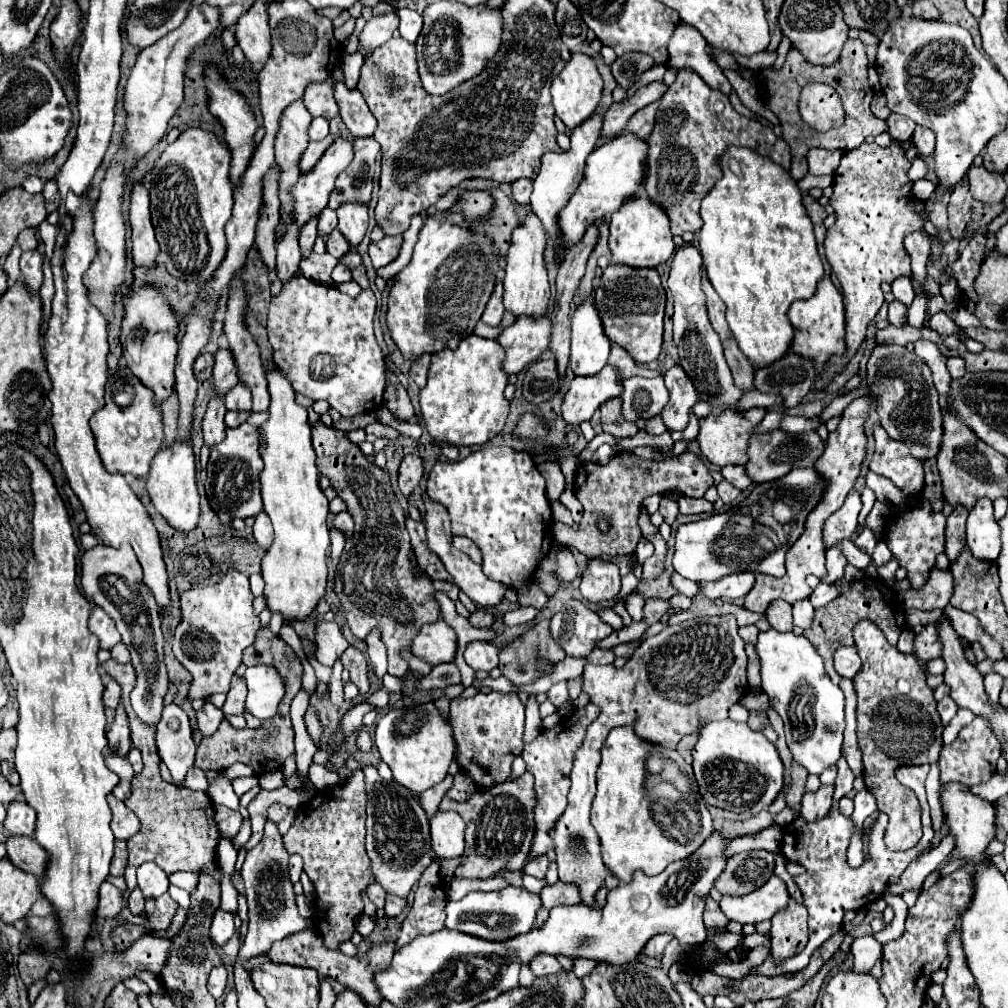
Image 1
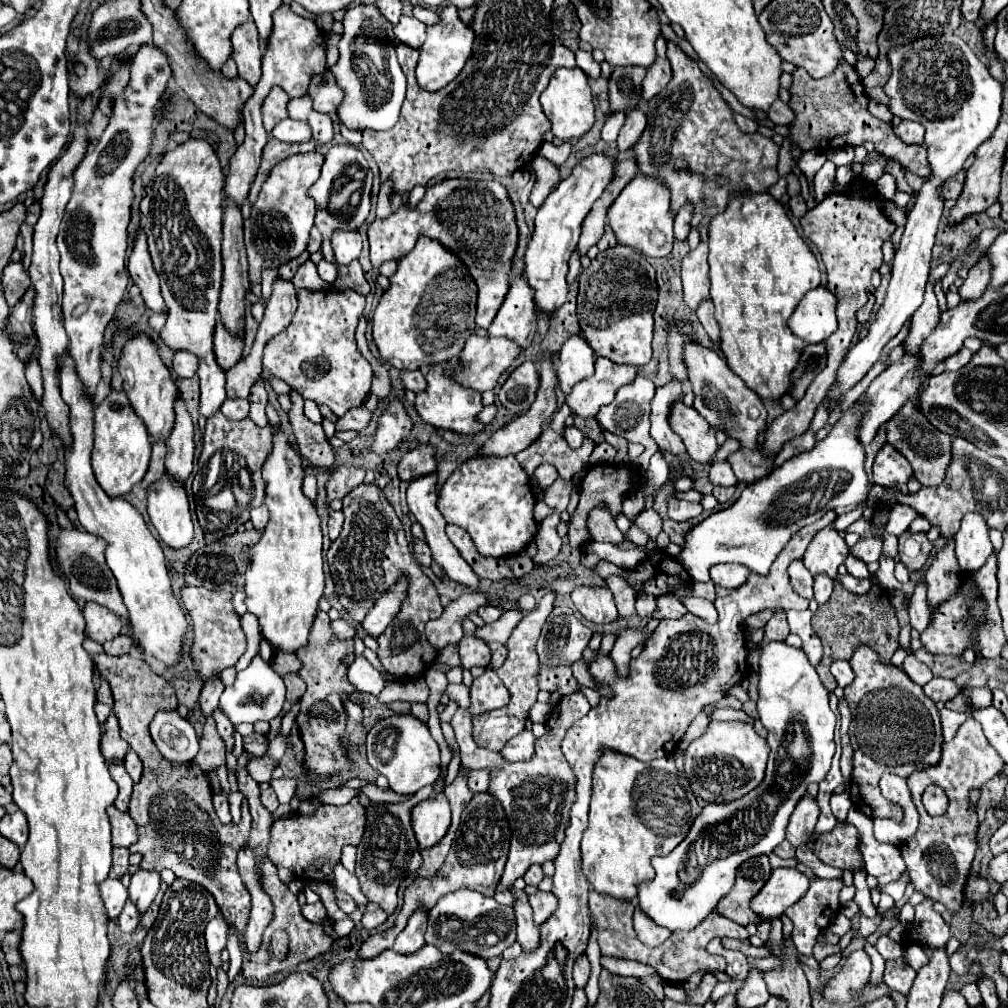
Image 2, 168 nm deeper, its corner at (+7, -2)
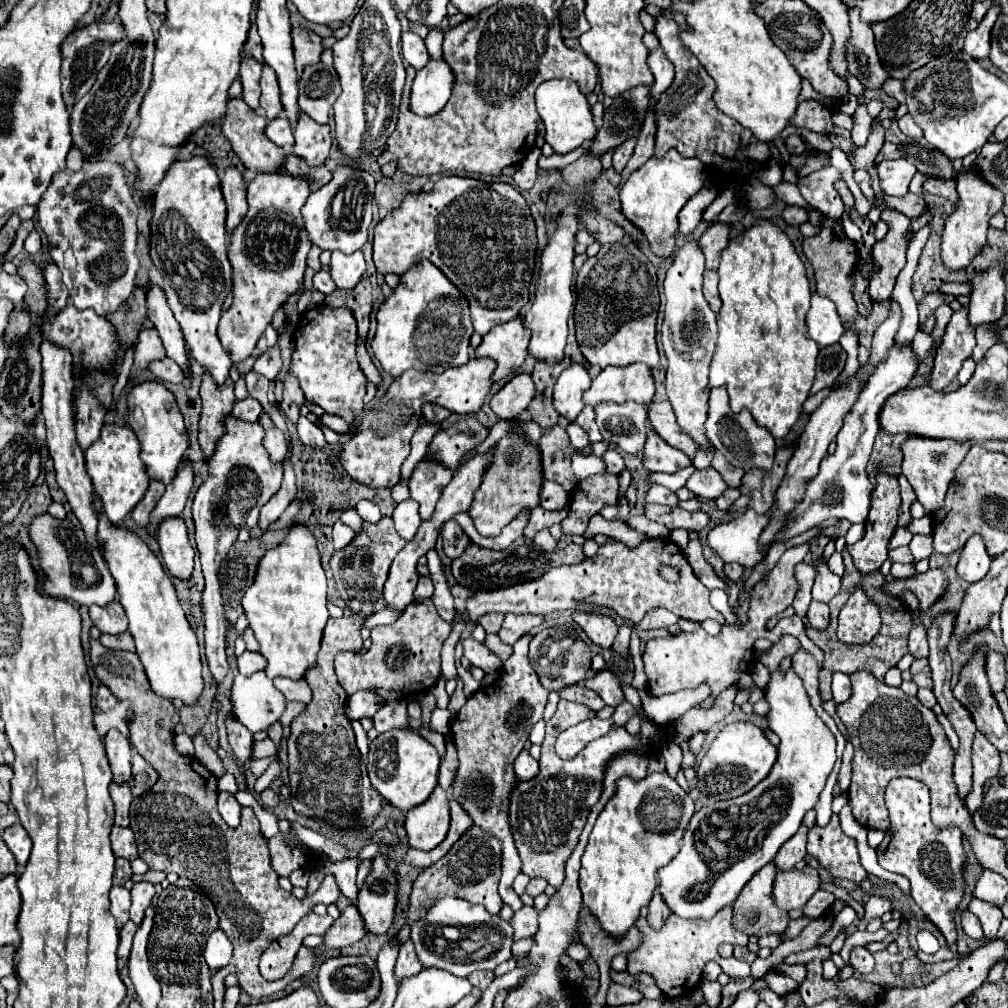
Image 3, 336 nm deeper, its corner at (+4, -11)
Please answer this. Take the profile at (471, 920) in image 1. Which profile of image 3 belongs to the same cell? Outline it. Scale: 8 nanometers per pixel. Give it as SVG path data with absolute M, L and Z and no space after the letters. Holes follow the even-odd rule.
M446 896L428 910L424 922L412 924L410 938L416 944L422 966L444 968L456 976L468 976L474 970L494 970L504 960L512 958L510 948L514 942L514 928L500 916L490 914L482 904L472 904L460 898ZM444 928L456 928L460 936L444 936Z

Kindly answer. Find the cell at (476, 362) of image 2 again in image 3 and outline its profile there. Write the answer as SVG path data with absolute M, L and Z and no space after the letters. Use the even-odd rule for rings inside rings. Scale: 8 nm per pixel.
M470 356L470 360L464 364L464 366L456 366L456 368L448 368L446 372L442 374L432 374L432 372L418 372L418 370L412 370L412 372L404 372L404 376L396 378L392 382L392 386L388 388L388 392L382 396L382 398L376 398L368 410L364 410L364 416L360 416L360 426L354 430L354 438L348 440L344 446L342 446L342 452L340 452L340 460L344 464L344 468L348 470L348 474L352 478L356 478L358 482L364 482L364 484L370 484L374 488L380 488L380 486L394 486L398 480L400 480L400 466L402 462L406 460L406 456L410 454L410 438L416 430L416 426L420 424L418 418L422 414L422 404L424 402L434 402L434 404L440 404L440 406L446 406L448 410L454 410L458 414L468 414L468 412L478 412L494 384L492 380L492 374L496 370L496 362L492 358L478 358L478 356Z

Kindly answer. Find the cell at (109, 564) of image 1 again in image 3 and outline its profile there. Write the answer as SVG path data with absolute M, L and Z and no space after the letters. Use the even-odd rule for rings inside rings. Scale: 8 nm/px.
M50 514L34 518L30 526L30 538L38 548L40 568L46 572L44 592L48 596L66 598L84 606L108 606L116 600L116 584L108 572L102 552L98 552L98 548L86 540L86 534L74 514L70 514L70 520L56 520Z

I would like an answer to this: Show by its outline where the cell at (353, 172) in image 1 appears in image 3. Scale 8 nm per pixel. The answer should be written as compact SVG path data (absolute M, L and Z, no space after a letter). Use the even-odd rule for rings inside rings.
M338 166L328 184L312 192L302 206L302 216L310 242L322 250L340 250L352 254L360 250L368 238L368 226L372 220L372 196L374 196L374 176L362 168Z

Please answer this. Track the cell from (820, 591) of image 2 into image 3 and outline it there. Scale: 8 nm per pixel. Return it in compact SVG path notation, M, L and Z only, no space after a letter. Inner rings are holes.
M814 600L814 602L810 604L806 616L808 616L808 620L810 620L810 626L814 626L814 628L826 628L826 626L828 626L828 620L830 620L828 604Z

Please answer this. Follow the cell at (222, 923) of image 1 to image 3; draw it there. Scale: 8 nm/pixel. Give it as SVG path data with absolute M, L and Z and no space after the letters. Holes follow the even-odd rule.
M218 928L210 934L206 948L204 948L204 960L210 966L212 972L216 972L218 968L226 966L232 958L232 942L228 940L228 936Z

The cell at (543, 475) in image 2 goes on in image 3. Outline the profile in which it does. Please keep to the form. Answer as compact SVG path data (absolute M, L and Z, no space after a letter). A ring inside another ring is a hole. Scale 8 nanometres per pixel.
M558 424L548 428L542 434L538 448L540 448L540 462L542 462L544 478L560 484L564 490L570 492L576 486L576 478L572 476L568 456L572 456L572 452L578 452L578 450L574 450L568 444L566 430Z

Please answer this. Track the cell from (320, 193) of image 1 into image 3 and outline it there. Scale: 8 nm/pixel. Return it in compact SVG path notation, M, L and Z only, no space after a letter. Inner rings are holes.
M286 170L282 172L260 172L248 186L248 214L240 222L240 228L236 228L230 248L228 248L228 260L234 268L234 304L222 312L222 318L218 322L218 338L222 346L228 350L230 360L234 364L246 360L252 350L256 348L258 338L264 334L268 322L272 320L272 314L278 310L278 306L284 304L284 300L298 290L298 284L304 278L306 268L306 256L310 252L310 238L308 230L304 228L304 218L300 208L304 206L306 198L310 194L310 182L304 176L292 176Z

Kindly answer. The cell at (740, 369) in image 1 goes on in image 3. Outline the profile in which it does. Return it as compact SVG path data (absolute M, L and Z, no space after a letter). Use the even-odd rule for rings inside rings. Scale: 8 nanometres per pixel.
M706 270L706 274L704 274L704 296L706 296L708 304L712 306L712 312L718 314L722 300L718 296L718 274L712 270Z

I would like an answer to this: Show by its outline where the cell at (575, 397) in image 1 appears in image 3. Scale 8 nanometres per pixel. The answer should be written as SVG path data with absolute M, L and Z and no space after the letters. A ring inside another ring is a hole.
M644 364L632 366L608 366L594 380L592 386L584 392L584 404L598 406L602 402L624 404L626 400L634 402L652 402L654 380L650 368Z

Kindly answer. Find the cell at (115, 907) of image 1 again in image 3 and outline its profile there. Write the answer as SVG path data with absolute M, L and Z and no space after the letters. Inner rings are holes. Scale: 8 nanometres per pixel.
M112 886L110 890L110 912L118 924L126 924L130 920L130 892L124 886Z

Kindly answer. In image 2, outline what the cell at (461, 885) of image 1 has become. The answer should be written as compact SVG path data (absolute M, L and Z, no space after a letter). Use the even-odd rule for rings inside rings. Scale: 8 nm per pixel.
M583 693L563 695L561 703L553 707L547 723L545 733L535 741L535 755L531 761L519 761L511 763L501 757L501 753L481 749L473 743L471 737L471 715L467 709L457 709L455 717L451 719L451 727L455 729L457 743L461 747L461 765L469 769L487 769L489 775L489 793L493 793L509 819L509 827L513 831L511 835L511 849L509 859L503 871L501 889L507 889L515 879L525 875L525 871L531 865L543 865L545 861L555 861L559 855L559 845L565 839L565 829L569 827L569 807L575 799L575 775L569 767L567 759L561 753L561 739L565 731L575 723L579 717L583 717L591 709L589 701Z

